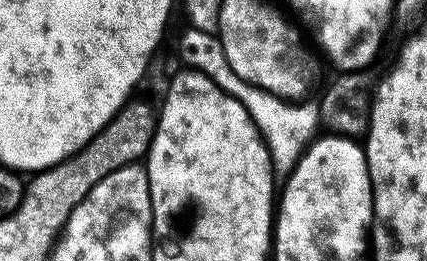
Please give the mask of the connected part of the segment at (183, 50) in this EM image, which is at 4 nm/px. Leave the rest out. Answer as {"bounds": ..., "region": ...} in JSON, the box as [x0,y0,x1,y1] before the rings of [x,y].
{"bounds":[177,28,321,176],"region":[[[185,28],[177,42],[177,54],[181,57],[182,67],[203,72],[211,80],[215,80],[215,84],[219,84],[223,92],[235,96],[235,100],[239,100],[239,104],[247,108],[251,120],[259,128],[261,139],[265,141],[265,147],[269,150],[274,171],[281,176],[291,173],[294,164],[301,158],[301,153],[318,133],[321,120],[318,103],[281,98],[278,94],[267,92],[261,86],[252,86],[247,80],[235,76],[231,64],[227,64],[225,59],[223,44],[214,31]]]}

